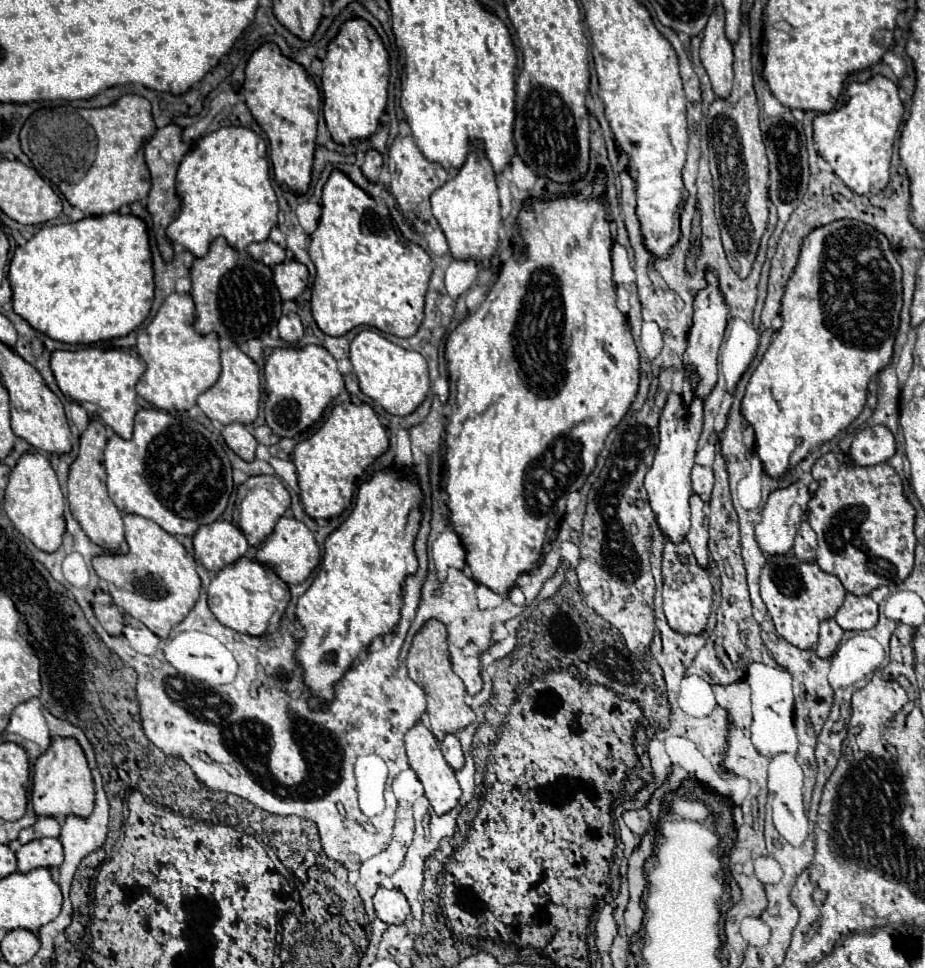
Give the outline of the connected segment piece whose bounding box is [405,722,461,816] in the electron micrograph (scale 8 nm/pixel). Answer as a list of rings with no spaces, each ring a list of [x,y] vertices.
[[[417,722],[407,734],[405,734],[405,748],[407,748],[407,760],[409,766],[415,770],[419,782],[423,784],[425,796],[431,804],[431,808],[435,810],[437,816],[443,816],[447,812],[451,812],[461,798],[461,788],[457,784],[455,772],[449,768],[449,764],[445,762],[441,750],[439,750],[439,742],[435,740],[435,736],[431,734],[431,730],[427,730],[421,722]]]

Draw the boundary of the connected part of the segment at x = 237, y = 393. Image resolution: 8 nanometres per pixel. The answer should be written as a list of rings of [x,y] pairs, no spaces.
[[[237,346],[221,352],[221,376],[211,386],[207,392],[203,392],[197,400],[199,408],[205,412],[209,420],[217,420],[219,424],[231,424],[231,422],[241,422],[241,424],[251,424],[257,418],[259,412],[259,398],[261,398],[261,376],[257,364],[243,354]]]

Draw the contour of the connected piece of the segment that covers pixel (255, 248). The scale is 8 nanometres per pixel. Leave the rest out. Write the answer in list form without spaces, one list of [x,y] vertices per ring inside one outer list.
[[[265,240],[265,242],[255,242],[247,248],[247,252],[251,254],[253,260],[259,260],[267,266],[275,266],[275,264],[281,264],[287,260],[287,254],[281,246],[277,246],[275,242],[271,240]]]

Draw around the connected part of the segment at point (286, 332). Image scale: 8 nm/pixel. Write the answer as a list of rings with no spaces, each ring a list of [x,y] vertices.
[[[295,312],[283,314],[283,316],[279,318],[277,328],[279,328],[281,340],[285,340],[285,342],[289,342],[289,344],[299,342],[301,336],[303,336],[303,324],[301,324],[301,320],[299,320],[299,316],[297,316]]]

